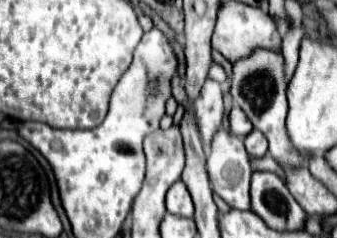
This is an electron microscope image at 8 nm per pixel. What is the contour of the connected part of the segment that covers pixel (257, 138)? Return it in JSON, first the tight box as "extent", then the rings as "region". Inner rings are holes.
{"extent":[245,129,267,157],"region":[[[253,129],[247,137],[245,137],[245,149],[251,157],[263,157],[267,153],[267,139],[261,131]]]}

